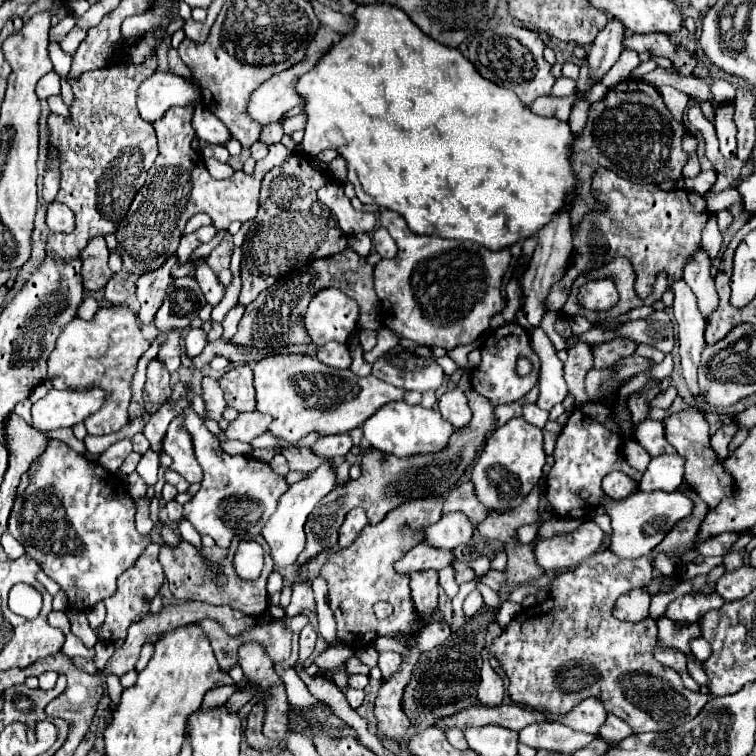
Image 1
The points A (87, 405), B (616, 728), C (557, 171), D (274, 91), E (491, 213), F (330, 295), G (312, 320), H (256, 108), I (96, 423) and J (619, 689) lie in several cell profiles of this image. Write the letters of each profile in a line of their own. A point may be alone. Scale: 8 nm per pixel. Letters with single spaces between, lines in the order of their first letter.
A
B
C E
D H
F G
I
J

